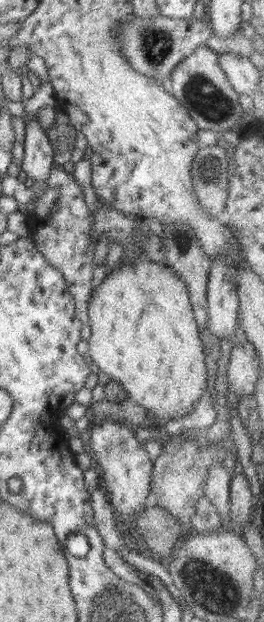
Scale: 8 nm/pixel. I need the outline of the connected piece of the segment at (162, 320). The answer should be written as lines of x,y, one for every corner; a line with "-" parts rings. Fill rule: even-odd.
138,258
135,259
133,265
127,265
121,261
112,270
111,273
105,276
101,285
93,289
91,293
91,301
88,305
88,317
90,325
86,330
86,338
89,344
88,354
92,357
95,364
99,366
99,369
105,372
113,380
117,380
126,391
127,398
133,403
140,405
147,412
150,412
154,416
154,421
158,421
159,424
171,421
171,419
178,419
179,417
185,417
193,411
193,407
197,405
197,401
203,397
205,390
207,389
207,365
205,364
205,353
203,352
203,342
199,337
199,329
194,317
192,304
190,303
187,287
183,280
171,269
165,267
164,264
155,263
150,259

